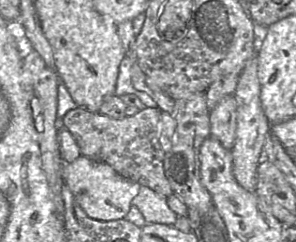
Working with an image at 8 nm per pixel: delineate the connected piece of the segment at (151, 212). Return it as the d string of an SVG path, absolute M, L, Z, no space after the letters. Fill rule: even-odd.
M141 185L132 205L138 208L147 223L162 223L173 226L178 218L178 215L169 207L167 197L147 186Z

